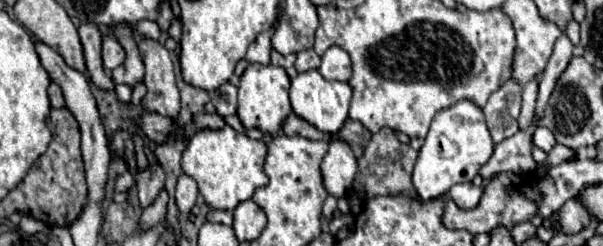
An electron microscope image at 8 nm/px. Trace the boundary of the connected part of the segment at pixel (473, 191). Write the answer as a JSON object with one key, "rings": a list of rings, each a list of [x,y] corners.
{"rings":[[[460,183],[450,189],[450,197],[460,209],[474,209],[480,203],[482,189],[472,183]]]}

